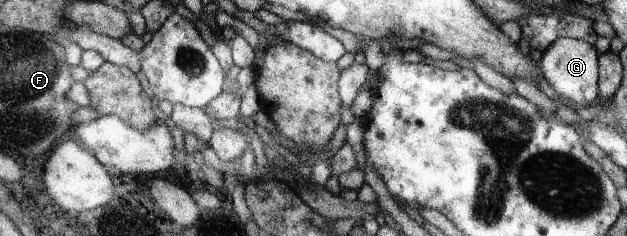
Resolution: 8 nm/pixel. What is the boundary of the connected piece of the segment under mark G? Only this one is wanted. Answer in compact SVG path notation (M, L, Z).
M561 37L539 55L539 65L545 81L548 81L548 85L551 85L556 93L568 99L571 105L589 107L600 97L599 59L600 53L592 43Z

